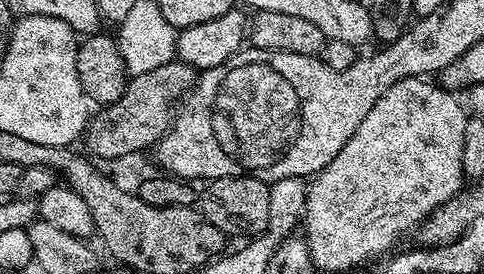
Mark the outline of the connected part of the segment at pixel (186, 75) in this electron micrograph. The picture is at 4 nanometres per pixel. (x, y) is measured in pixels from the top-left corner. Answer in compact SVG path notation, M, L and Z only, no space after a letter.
M179 61L167 63L159 69L146 69L146 73L131 76L122 97L107 104L101 110L104 111L101 115L93 114L89 118L86 128L87 154L97 160L124 159L135 151L155 148L157 141L174 122L174 108L191 91L197 78L196 68Z

